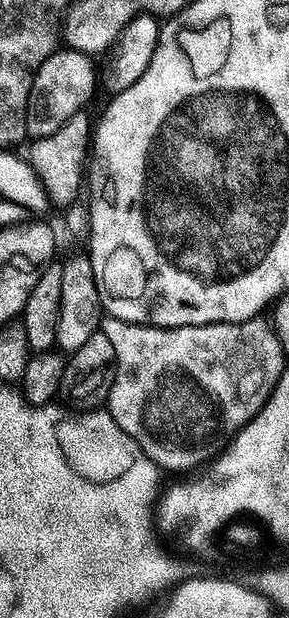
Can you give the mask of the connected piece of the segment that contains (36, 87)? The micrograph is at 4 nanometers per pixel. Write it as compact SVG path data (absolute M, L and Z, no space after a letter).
M58 48L54 50L47 60L35 72L35 80L31 88L31 96L27 104L25 113L25 128L30 139L51 136L51 132L59 132L75 112L86 109L93 98L93 88L97 82L93 72L94 59L88 54L71 50L68 48Z

